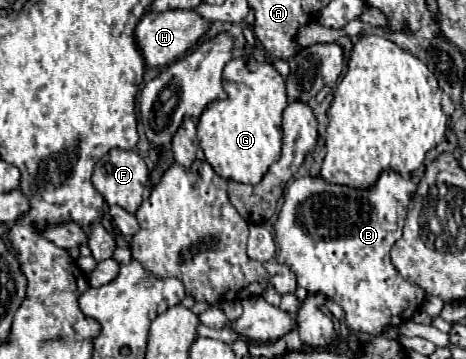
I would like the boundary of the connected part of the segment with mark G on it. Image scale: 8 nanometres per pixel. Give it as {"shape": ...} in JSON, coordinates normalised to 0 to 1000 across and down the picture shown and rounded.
{"shape":[[[528,136],[481,187],[476,220],[489,276],[446,287],[425,326],[429,415],[472,493],[549,515],[605,421],[605,315],[618,292],[612,217],[579,175],[549,170]]]}

